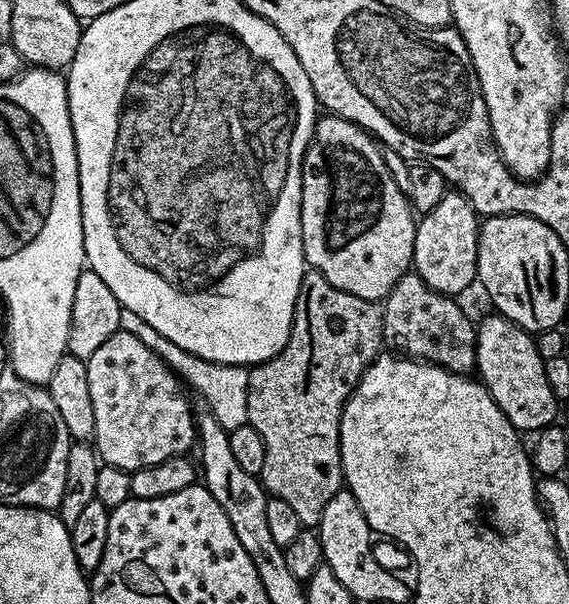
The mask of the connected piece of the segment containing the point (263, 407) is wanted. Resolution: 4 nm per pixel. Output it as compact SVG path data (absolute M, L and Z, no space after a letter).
M308 268L301 279L301 287L297 295L295 314L293 315L293 323L291 324L291 334L285 343L285 347L277 355L273 355L273 359L256 365L250 370L248 375L247 424L254 427L257 431L257 435L261 435L261 439L265 443L265 467L261 474L263 488L267 490L271 497L280 497L282 501L289 503L289 507L293 507L293 511L297 515L300 526L318 526L321 515L325 511L325 503L329 503L329 499L333 499L333 495L337 495L337 491L344 488L343 464L341 463L341 451L339 450L341 415L343 414L345 403L350 399L353 390L359 385L361 375L371 365L371 362L374 361L376 357L380 356L381 346L383 344L382 304L378 301L357 299L357 295L349 295L349 291L341 291L337 287L333 287L333 283L329 283L325 279L325 275L321 275L316 269Z

